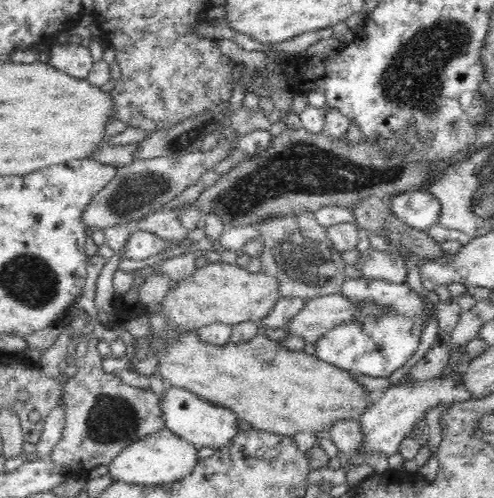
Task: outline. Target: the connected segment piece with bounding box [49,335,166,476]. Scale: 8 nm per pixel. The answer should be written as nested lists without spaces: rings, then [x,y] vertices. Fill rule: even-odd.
[[[91,336],[87,343],[87,354],[83,361],[78,363],[78,370],[72,378],[64,378],[62,382],[63,392],[61,404],[66,409],[66,426],[62,432],[62,440],[52,450],[49,460],[55,464],[64,465],[72,476],[78,476],[83,470],[90,471],[100,464],[109,466],[122,454],[122,450],[139,442],[146,436],[152,436],[166,429],[161,413],[158,396],[150,388],[134,387],[120,381],[116,374],[106,373],[102,370],[103,359],[100,357],[96,346],[100,339]]]

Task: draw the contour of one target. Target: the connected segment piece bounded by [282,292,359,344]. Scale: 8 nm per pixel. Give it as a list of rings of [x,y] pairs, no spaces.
[[[341,293],[307,301],[304,308],[283,326],[289,336],[298,336],[306,344],[315,342],[327,331],[349,321],[359,309]]]

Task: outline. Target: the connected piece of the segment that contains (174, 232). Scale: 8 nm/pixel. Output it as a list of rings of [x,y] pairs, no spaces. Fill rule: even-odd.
[[[166,208],[155,213],[149,213],[138,223],[133,223],[136,230],[144,230],[162,237],[167,241],[184,244],[190,230],[181,224],[181,215],[177,209]]]

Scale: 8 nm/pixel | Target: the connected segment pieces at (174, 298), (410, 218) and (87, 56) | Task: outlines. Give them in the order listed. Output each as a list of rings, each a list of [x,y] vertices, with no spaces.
[[[217,261],[198,268],[188,280],[178,280],[174,288],[168,290],[161,305],[169,323],[180,331],[188,332],[218,322],[234,326],[242,322],[262,321],[273,312],[281,294],[280,281],[274,275],[262,271],[248,272],[240,265]]]
[[[426,190],[398,194],[388,204],[398,219],[420,230],[435,226],[443,214],[440,199]]]
[[[70,42],[51,43],[47,60],[56,70],[74,78],[87,78],[94,59],[89,47]]]

